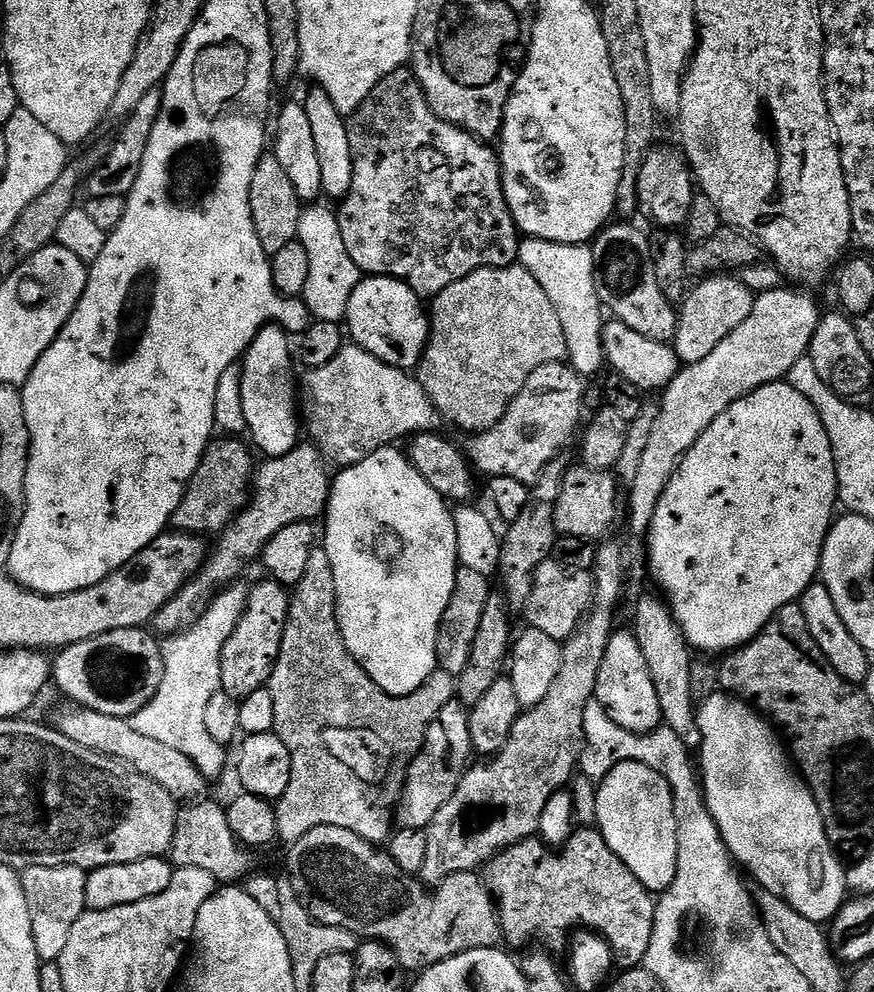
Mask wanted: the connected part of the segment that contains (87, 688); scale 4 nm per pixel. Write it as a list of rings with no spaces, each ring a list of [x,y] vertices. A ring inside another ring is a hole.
[[[144,628],[110,630],[86,642],[78,642],[68,648],[59,649],[52,660],[52,680],[60,687],[62,695],[72,699],[69,701],[73,705],[98,710],[98,714],[110,714],[126,720],[146,707],[154,698],[154,694],[158,694],[158,686],[162,686],[164,659],[160,646],[161,641]]]

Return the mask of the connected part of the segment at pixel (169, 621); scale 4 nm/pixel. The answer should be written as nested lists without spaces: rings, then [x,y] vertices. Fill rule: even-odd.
[[[301,442],[290,454],[274,456],[263,461],[264,465],[257,467],[254,472],[254,483],[250,489],[248,507],[219,533],[220,540],[211,549],[210,555],[195,577],[188,585],[158,614],[151,622],[155,635],[160,638],[176,636],[186,631],[207,610],[208,605],[216,597],[221,588],[239,581],[247,564],[252,564],[264,555],[266,542],[278,534],[278,530],[286,530],[286,526],[294,526],[305,522],[316,522],[328,510],[328,493],[330,491],[329,465],[315,444]]]

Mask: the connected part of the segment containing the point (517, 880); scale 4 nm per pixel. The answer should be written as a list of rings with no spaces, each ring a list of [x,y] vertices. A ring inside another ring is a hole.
[[[581,827],[573,831],[572,837],[559,850],[549,848],[539,838],[518,842],[499,852],[484,865],[482,879],[488,887],[488,893],[496,901],[500,930],[506,944],[508,940],[509,949],[527,949],[532,946],[527,944],[541,940],[545,949],[557,950],[569,943],[573,930],[581,928],[595,932],[612,947],[615,963],[621,969],[643,965],[646,950],[650,950],[650,934],[654,934],[657,897],[648,892],[646,886],[634,878],[634,874],[630,874],[630,866],[626,866],[626,862],[622,862],[622,858],[610,850],[606,838],[595,827]]]

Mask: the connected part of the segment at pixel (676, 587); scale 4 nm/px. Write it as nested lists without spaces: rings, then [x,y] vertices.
[[[786,382],[767,384],[734,402],[722,414],[718,414],[718,418],[710,422],[710,426],[696,439],[694,446],[680,461],[674,478],[670,478],[670,486],[666,486],[658,502],[658,510],[654,510],[654,522],[650,522],[646,535],[652,576],[660,583],[659,591],[672,613],[673,620],[679,626],[680,633],[688,641],[689,648],[700,654],[708,654],[704,652],[727,654],[744,644],[749,644],[782,606],[797,603],[800,595],[817,579],[820,556],[824,553],[824,543],[834,523],[832,511],[835,508],[838,508],[836,467],[826,426],[822,426],[818,410],[814,410],[814,406],[810,406],[810,400],[803,394],[798,394],[794,386]]]

